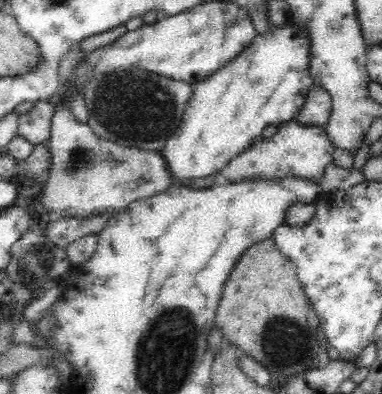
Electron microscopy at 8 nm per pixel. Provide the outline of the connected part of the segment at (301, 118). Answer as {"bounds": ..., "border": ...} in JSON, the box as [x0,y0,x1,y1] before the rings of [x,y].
{"bounds":[295,84,332,127],"border":[[[312,84],[306,102],[295,120],[300,125],[322,127],[330,120],[332,99],[330,93],[320,84]]]}

